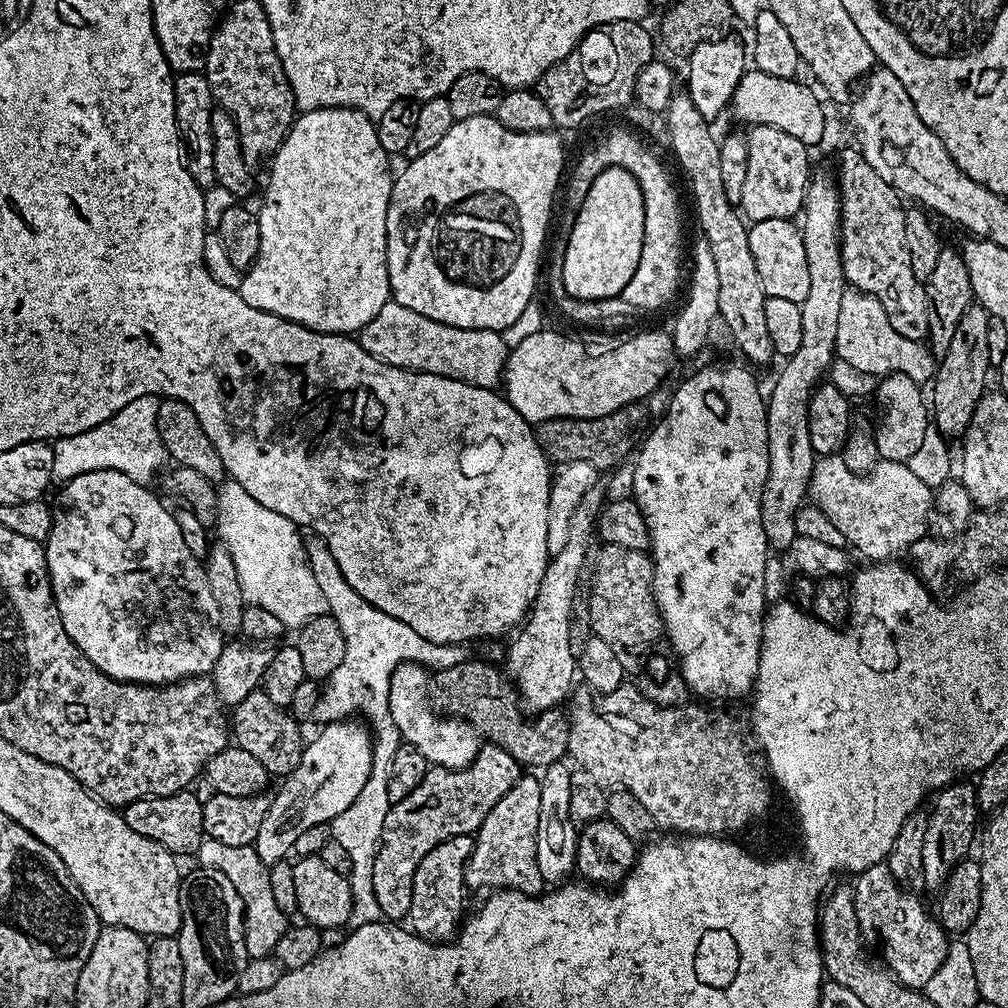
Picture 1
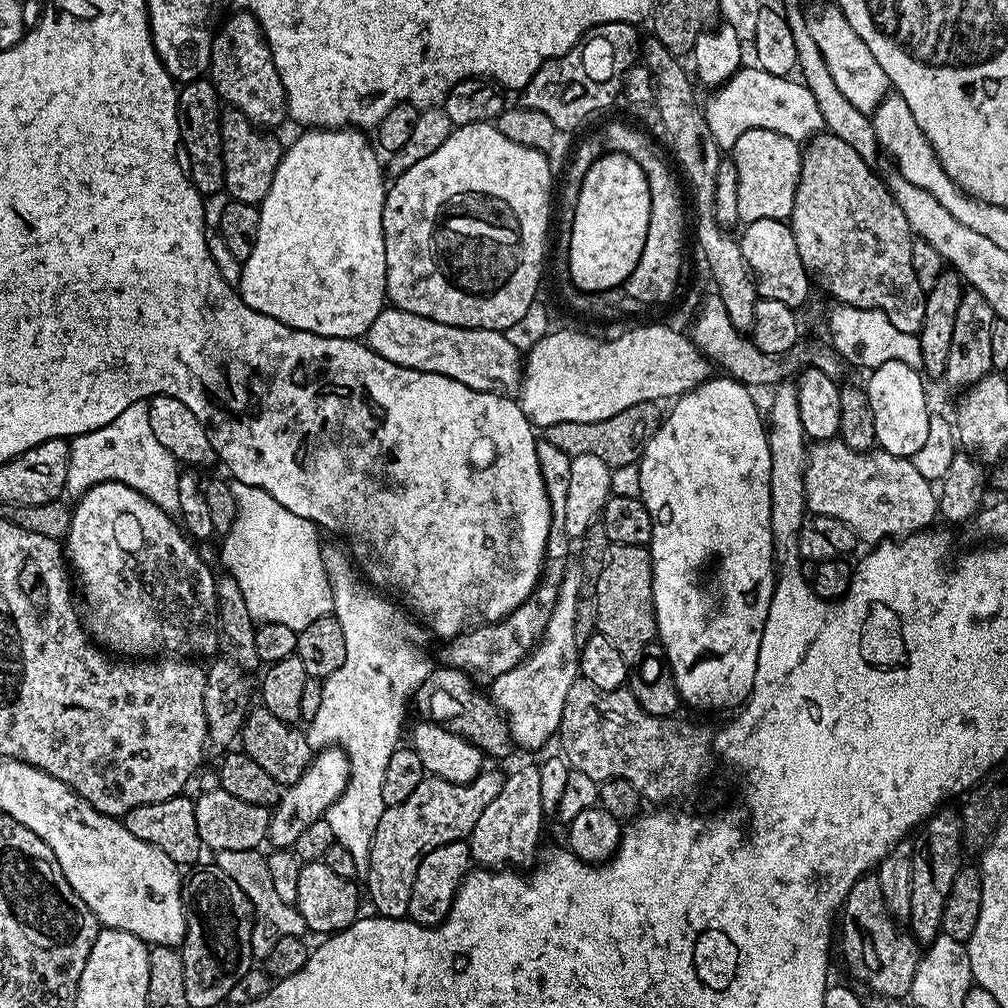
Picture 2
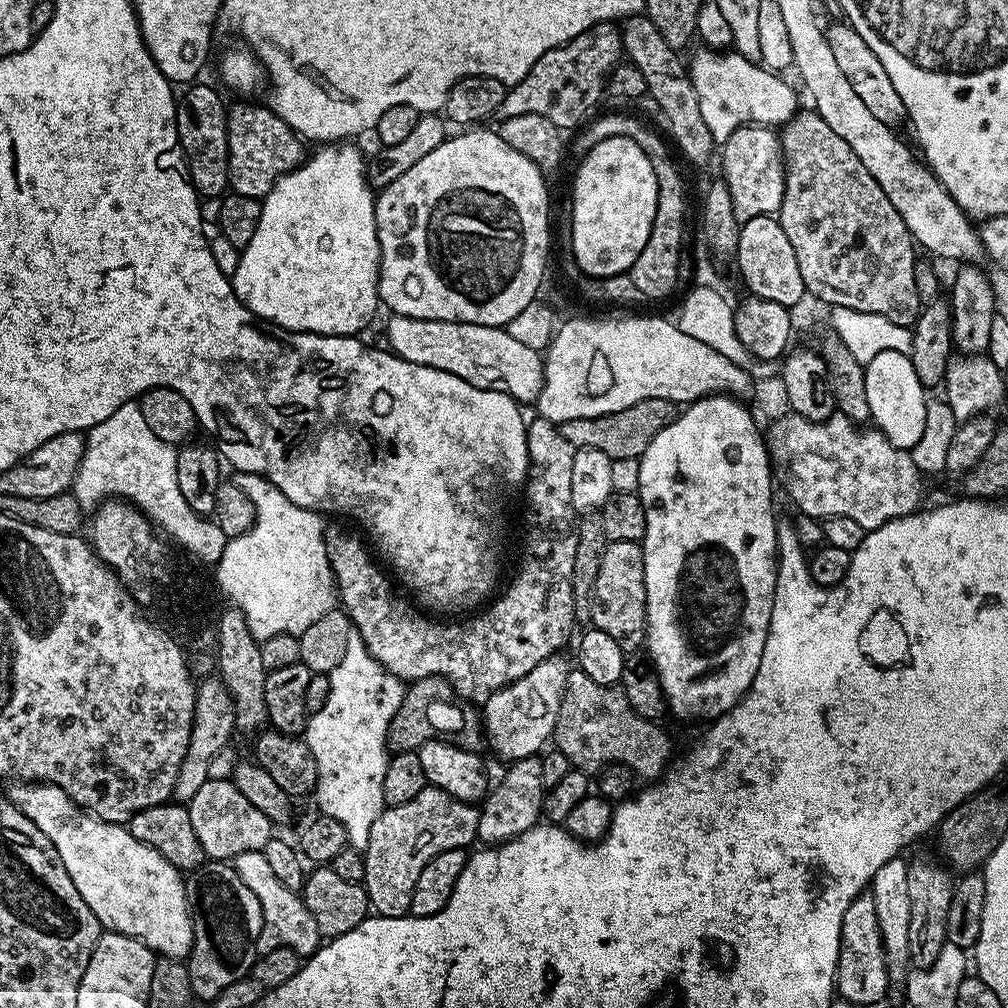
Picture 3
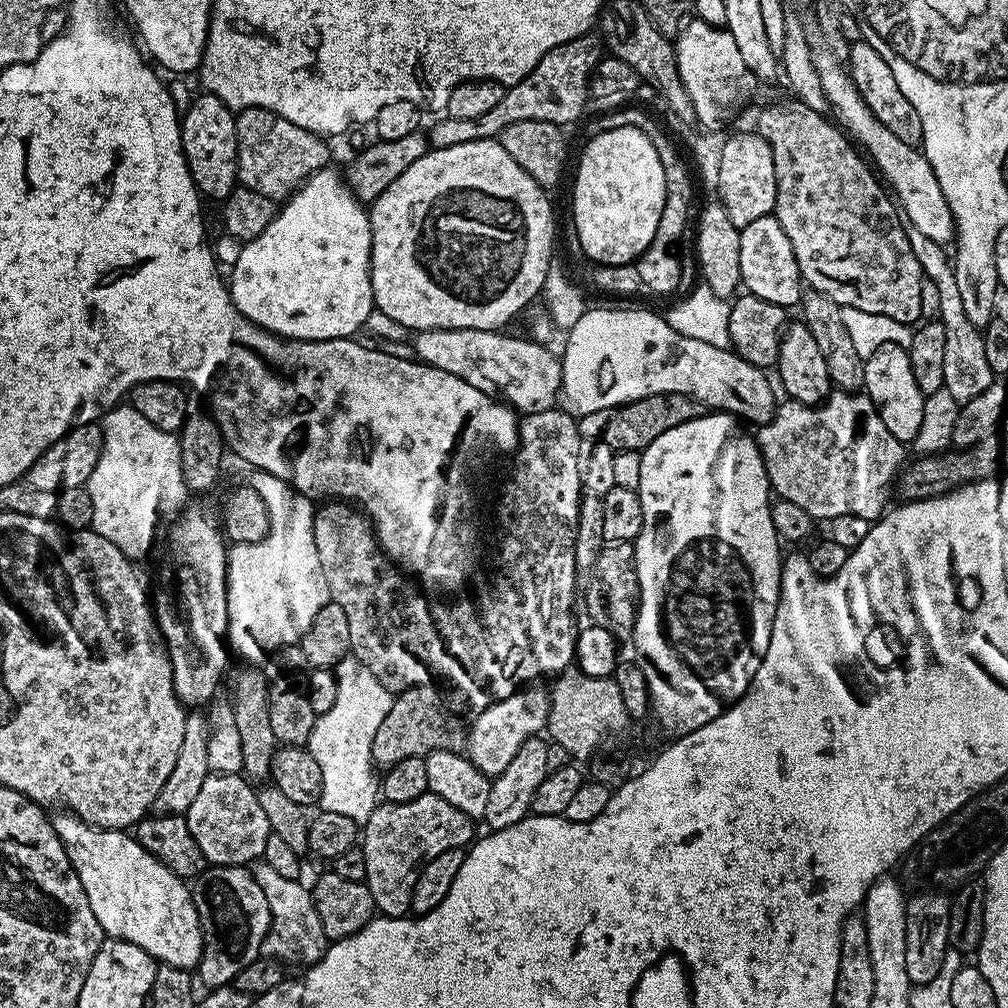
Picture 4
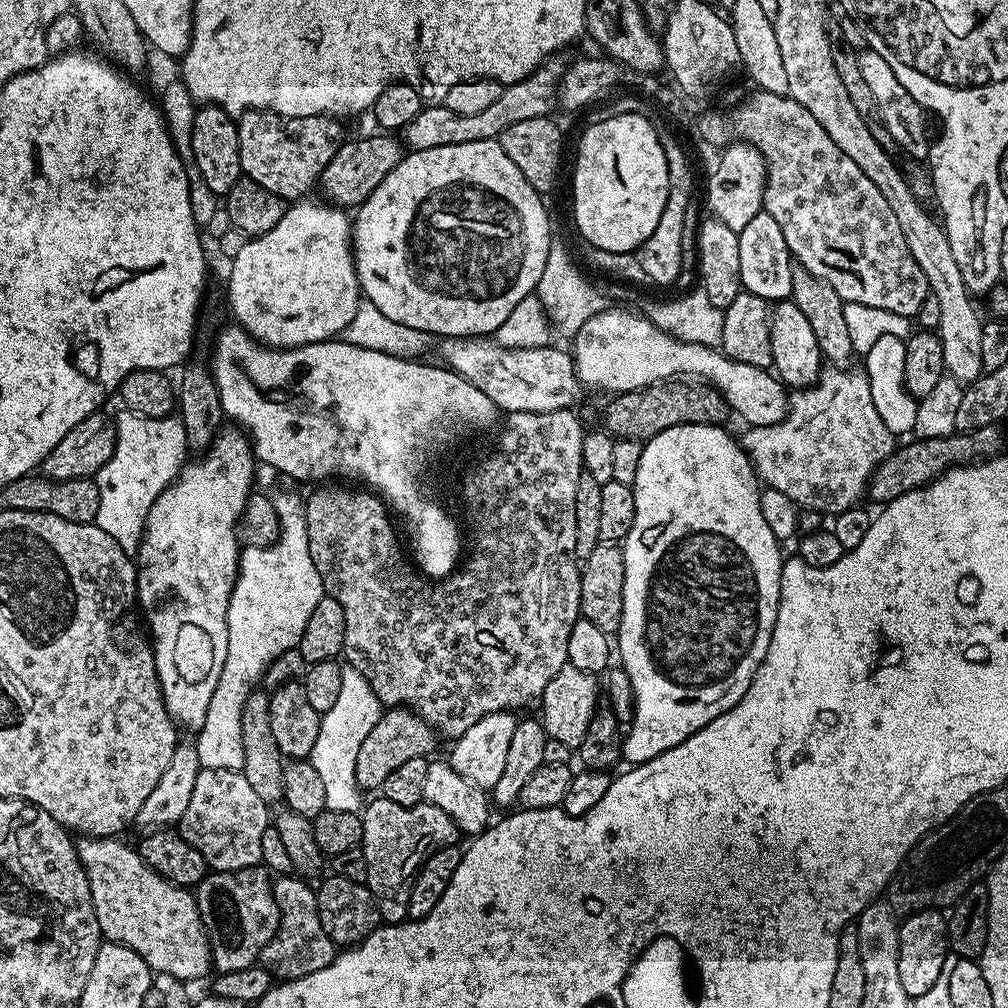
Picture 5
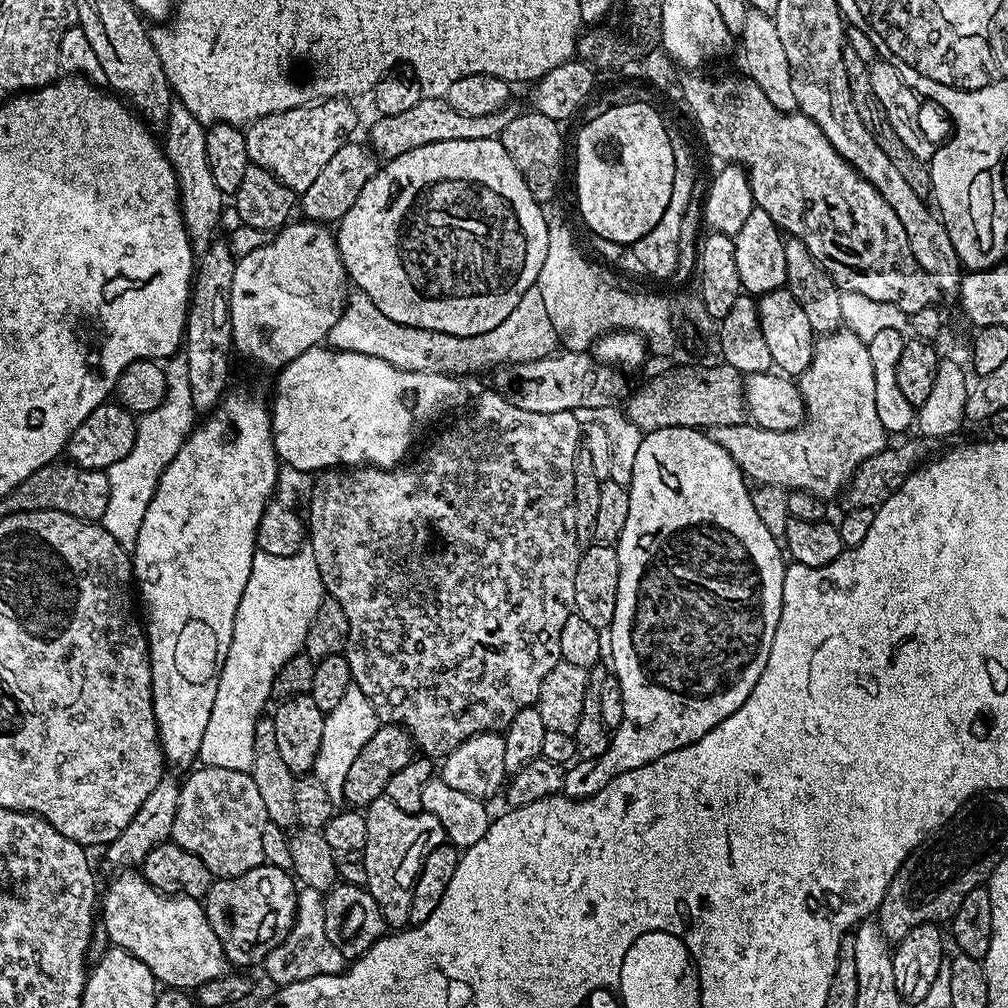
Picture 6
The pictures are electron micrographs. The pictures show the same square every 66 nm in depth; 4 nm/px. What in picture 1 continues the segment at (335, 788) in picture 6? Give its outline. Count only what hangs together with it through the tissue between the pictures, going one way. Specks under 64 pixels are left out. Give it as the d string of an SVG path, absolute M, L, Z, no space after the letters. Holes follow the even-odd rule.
M312 534L307 537L306 551L308 560L312 568L316 571L316 577L320 579L324 593L328 595L330 601L330 615L336 619L338 626L342 626L342 634L346 638L346 658L342 658L342 666L338 666L338 670L334 670L334 674L330 674L326 683L323 685L320 701L316 707L315 719L321 725L333 722L343 722L349 718L355 717L356 712L365 712L369 716L367 719L374 729L374 743L372 746L372 769L370 770L370 778L366 782L366 786L362 786L362 792L354 798L354 802L350 806L346 806L346 810L342 810L342 814L338 814L331 820L331 839L337 840L346 849L346 854L350 854L350 870L347 878L350 882L350 894L352 895L352 909L350 910L350 918L348 924L352 928L358 926L366 926L367 924L377 923L381 919L380 907L378 906L378 897L374 894L374 858L376 850L380 846L380 835L382 834L382 826L386 822L386 814L389 810L388 795L386 794L386 782L388 781L388 771L390 770L390 762L394 759L394 750L398 750L401 746L400 731L394 726L392 715L390 714L390 680L396 668L400 664L422 664L432 670L441 668L449 668L455 664L461 664L470 659L469 649L462 644L435 644L426 638L422 638L422 634L417 634L414 630L410 630L410 626L406 626L406 622L400 622L398 618L394 618L390 614L386 614L382 610L375 608L373 604L368 602L366 598L362 598L356 592L354 586L347 581L336 555L330 550L330 546L321 536Z

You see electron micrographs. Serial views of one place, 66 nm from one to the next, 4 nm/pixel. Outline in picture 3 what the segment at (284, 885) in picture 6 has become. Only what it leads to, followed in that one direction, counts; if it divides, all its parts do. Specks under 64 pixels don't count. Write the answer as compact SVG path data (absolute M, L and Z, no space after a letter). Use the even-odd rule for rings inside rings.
M205 862L200 868L187 873L184 893L188 899L188 913L192 915L194 942L186 957L192 995L197 1001L211 1002L230 986L230 982L245 979L252 971L252 964L258 955L256 939L262 930L262 906L254 898L254 890L249 890L246 882L238 878L235 867L228 862Z

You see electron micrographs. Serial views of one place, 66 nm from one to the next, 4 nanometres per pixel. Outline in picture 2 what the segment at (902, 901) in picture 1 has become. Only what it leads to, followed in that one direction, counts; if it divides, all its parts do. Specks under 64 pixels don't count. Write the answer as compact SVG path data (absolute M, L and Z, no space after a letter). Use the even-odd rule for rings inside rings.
M875 874L858 876L838 916L838 948L848 972L880 998L904 998L911 993L921 945L907 931L899 932L897 921L882 898L882 886Z

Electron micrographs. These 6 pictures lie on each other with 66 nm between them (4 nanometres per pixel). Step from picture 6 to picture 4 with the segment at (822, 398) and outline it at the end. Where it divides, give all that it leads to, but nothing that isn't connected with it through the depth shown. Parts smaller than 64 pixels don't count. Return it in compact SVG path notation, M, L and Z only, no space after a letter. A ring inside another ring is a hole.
M833 391L828 399L822 404L811 405L803 404L797 400L785 399L783 403L777 407L776 412L772 415L772 421L769 424L759 425L755 429L756 444L760 448L760 453L764 459L766 466L766 474L771 491L775 493L779 499L789 500L802 506L802 510L806 510L806 514L810 514L813 521L829 520L830 518L838 518L838 514L858 514L858 518L866 518L869 522L875 521L884 515L889 507L888 495L891 497L894 492L896 477L900 475L905 467L904 460L905 441L894 438L894 434L890 434L890 430L886 430L886 422L882 422L882 418L876 413L876 408L872 405L872 399L867 394L857 394L856 392Z

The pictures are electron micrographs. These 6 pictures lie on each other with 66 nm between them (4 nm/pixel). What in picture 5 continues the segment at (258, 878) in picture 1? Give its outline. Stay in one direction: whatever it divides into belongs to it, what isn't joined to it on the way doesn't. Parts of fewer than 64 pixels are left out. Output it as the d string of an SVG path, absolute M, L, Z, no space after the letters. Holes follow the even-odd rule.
M284 874L272 885L272 893L280 911L280 928L274 934L274 938L266 942L266 946L260 952L258 963L280 982L300 980L306 974L314 974L314 970L322 970L322 966L334 963L338 955L337 944L329 938L326 930L322 930L316 893L313 885L308 884L311 883L307 879Z

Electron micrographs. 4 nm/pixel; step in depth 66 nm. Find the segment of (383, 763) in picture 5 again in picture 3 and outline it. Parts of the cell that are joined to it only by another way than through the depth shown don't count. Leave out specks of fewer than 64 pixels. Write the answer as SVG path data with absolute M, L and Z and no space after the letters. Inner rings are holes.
M427 676L421 680L413 680L407 685L402 706L398 706L398 714L390 722L388 731L388 746L393 753L415 752L422 743L420 736L420 720L428 728L433 728L433 733L447 739L449 744L458 746L462 750L480 752L485 747L486 736L482 731L482 716L476 712L471 703L460 702L456 709L452 709L446 701L453 699L454 693L451 684L442 676Z

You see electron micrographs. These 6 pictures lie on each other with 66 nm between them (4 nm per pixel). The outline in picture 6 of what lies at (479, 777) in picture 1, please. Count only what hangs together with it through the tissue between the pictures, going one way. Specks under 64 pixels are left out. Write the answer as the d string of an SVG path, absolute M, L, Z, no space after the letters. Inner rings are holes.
M382 795L370 806L370 875L366 885L368 893L378 902L385 925L392 930L400 930L410 918L410 898L416 875L430 850L445 843L442 822L434 818L432 812L407 812L398 810L394 802Z

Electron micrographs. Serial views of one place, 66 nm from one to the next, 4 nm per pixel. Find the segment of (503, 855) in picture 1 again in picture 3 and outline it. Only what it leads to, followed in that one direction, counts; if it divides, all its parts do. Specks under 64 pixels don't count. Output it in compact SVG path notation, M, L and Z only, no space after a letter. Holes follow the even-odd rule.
M539 755L527 756L521 760L513 760L507 765L504 777L495 781L494 787L479 805L480 821L477 837L488 846L499 846L507 840L513 840L518 834L538 823L544 807L545 786L542 782L542 759Z

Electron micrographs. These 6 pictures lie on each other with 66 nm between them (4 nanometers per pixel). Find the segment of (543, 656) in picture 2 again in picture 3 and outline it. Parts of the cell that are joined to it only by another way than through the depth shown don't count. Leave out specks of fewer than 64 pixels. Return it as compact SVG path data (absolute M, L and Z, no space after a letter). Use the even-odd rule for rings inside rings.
M557 654L546 662L538 662L534 670L512 684L499 688L490 699L483 701L482 728L486 733L487 747L492 747L504 762L535 756L545 747L543 744L547 740L549 743L553 739L558 710L570 671L570 664L564 658Z

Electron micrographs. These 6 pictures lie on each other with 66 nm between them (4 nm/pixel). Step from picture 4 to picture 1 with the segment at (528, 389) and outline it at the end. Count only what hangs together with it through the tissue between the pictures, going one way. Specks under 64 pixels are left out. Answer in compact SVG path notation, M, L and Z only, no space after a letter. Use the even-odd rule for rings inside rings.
M391 298L382 306L382 310L378 310L378 314L374 314L374 318L370 318L370 322L366 322L366 326L360 329L358 339L360 345L375 360L399 368L408 368L412 372L438 374L490 389L495 389L501 383L510 351L504 344L501 333L446 326L442 322L434 322L434 318L426 318L402 306Z

